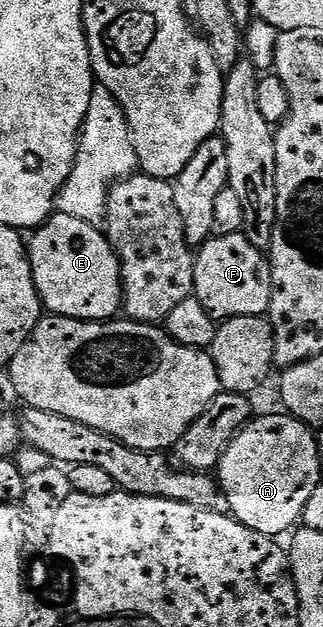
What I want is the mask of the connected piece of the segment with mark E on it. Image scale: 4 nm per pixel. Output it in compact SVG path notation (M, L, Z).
M56 212L29 237L29 258L36 291L42 308L56 317L72 317L78 321L109 321L120 312L123 303L123 276L119 270L119 257L107 242L102 228L73 219L73 215Z

